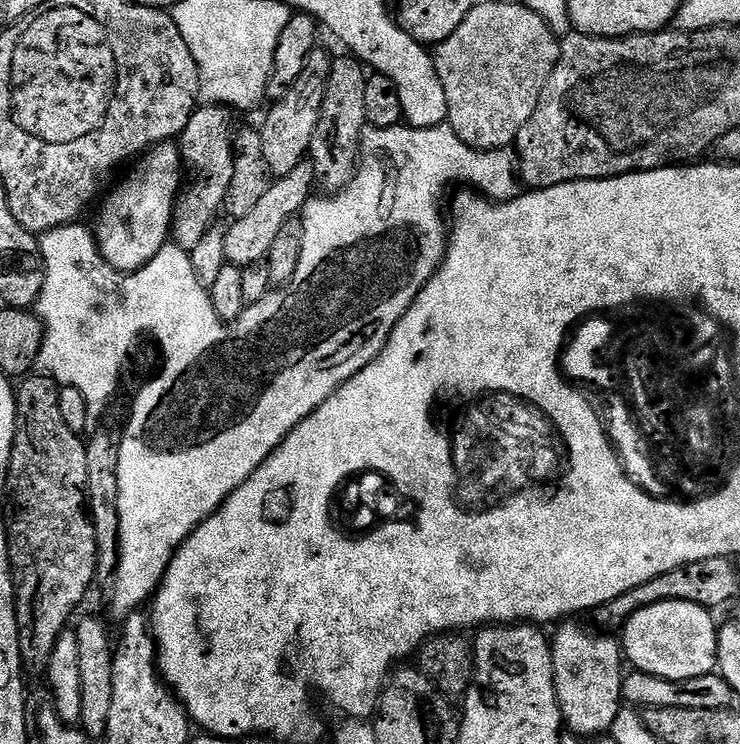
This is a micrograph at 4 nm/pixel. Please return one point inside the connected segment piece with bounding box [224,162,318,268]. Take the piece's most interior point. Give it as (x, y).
(247, 240)

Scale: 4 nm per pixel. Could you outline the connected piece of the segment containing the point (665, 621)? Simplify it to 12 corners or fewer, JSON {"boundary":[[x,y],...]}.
{"boundary":[[658,602],[622,629],[635,671],[667,680],[716,672],[717,621]]}

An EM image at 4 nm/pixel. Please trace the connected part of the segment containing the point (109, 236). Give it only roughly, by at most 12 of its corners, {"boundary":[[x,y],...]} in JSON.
{"boundary":[[143,153],[99,205],[94,235],[120,272],[169,243],[184,162]]}

